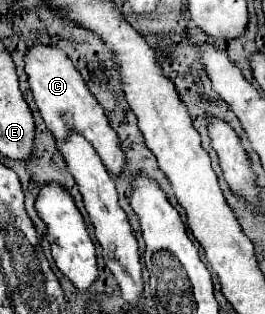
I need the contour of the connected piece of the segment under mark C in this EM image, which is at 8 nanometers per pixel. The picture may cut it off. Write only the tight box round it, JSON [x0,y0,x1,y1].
[25,43,127,177]

